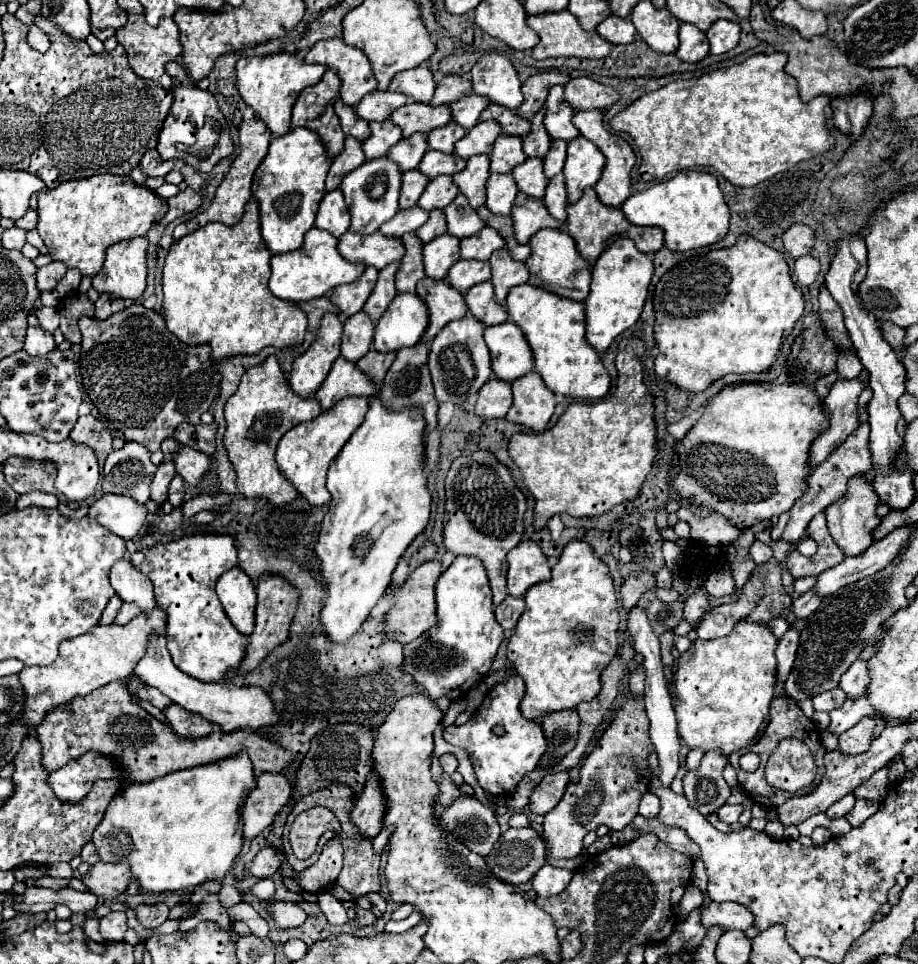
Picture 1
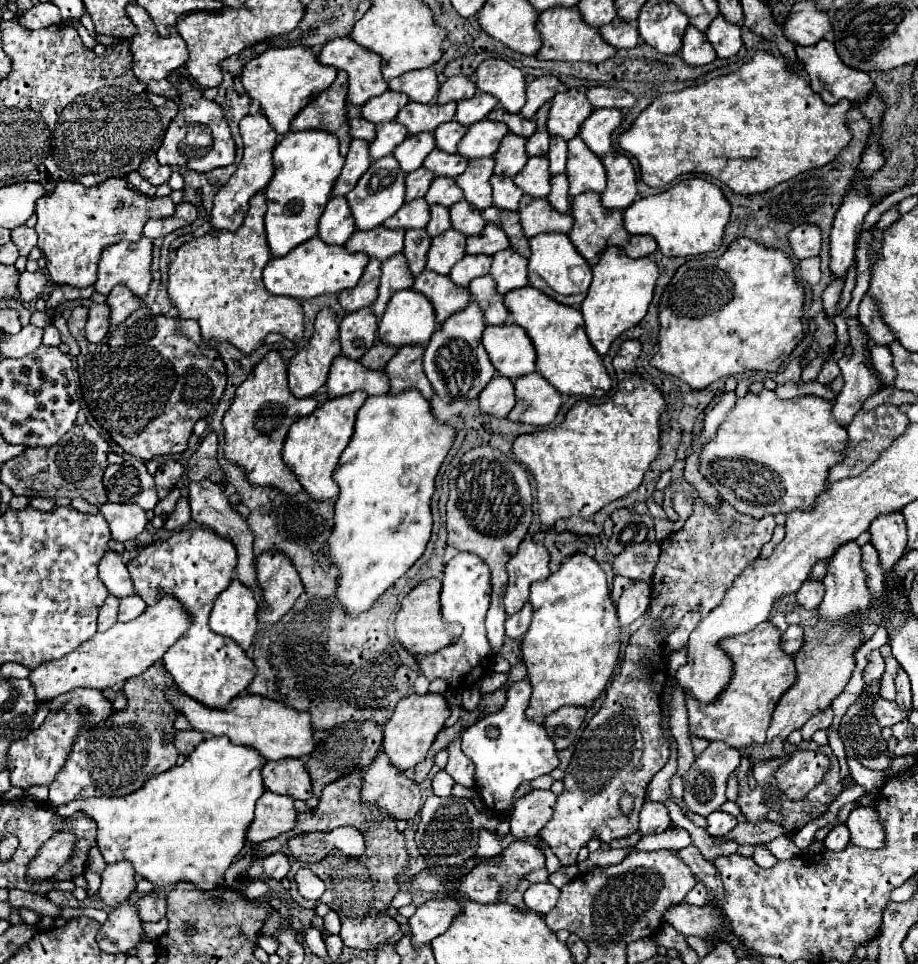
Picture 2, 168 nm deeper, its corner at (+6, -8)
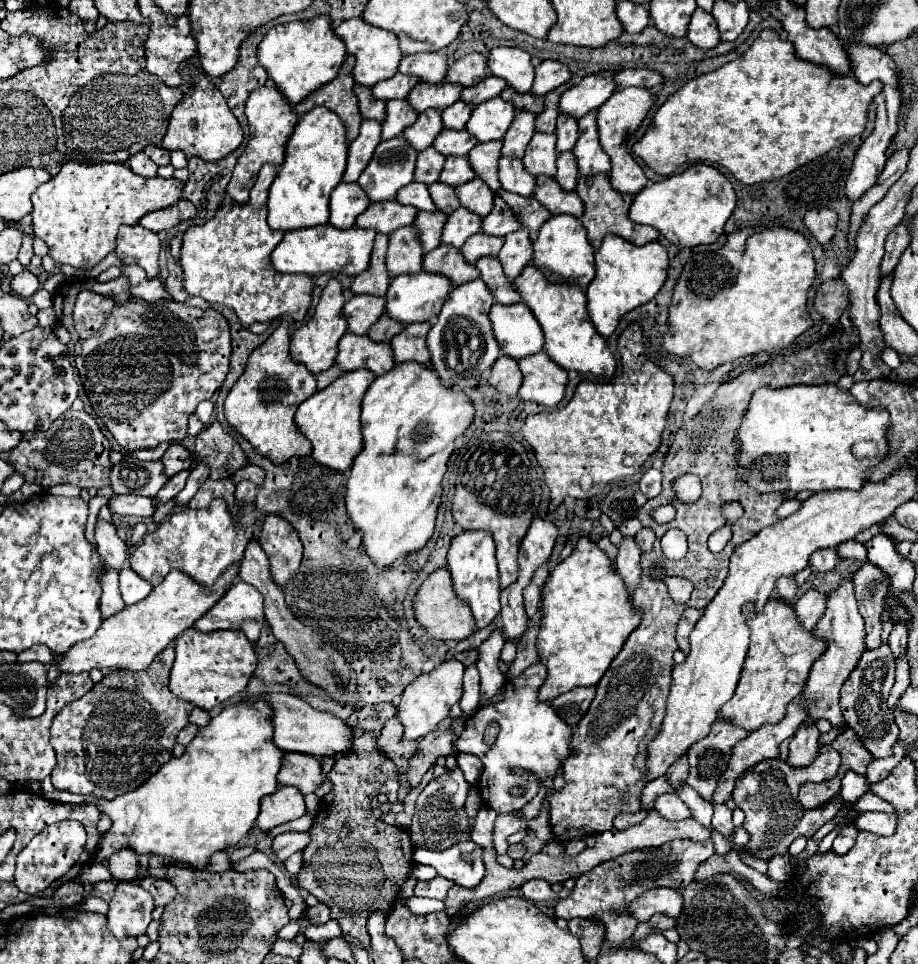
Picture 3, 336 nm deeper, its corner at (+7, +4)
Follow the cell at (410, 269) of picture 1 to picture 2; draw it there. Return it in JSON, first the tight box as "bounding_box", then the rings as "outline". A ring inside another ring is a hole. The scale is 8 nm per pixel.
{"bounding_box":[404,228,430,276],"outline":[[[420,228],[420,230],[408,230],[404,238],[404,256],[408,260],[408,266],[414,276],[418,276],[426,268],[426,252],[430,248],[430,234]]]}

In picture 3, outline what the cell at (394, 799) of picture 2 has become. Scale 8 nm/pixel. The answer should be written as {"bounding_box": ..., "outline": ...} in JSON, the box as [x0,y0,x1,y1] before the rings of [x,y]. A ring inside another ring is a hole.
{"bounding_box":[377,718,417,800],"outline":[[[391,718],[385,722],[379,738],[377,738],[377,746],[381,750],[381,756],[391,760],[397,766],[397,782],[399,782],[399,800],[403,800],[411,788],[409,788],[409,780],[407,780],[407,766],[409,766],[409,758],[413,756],[413,752],[417,750],[417,742],[413,744],[405,744],[401,740],[401,724],[397,718]]]}

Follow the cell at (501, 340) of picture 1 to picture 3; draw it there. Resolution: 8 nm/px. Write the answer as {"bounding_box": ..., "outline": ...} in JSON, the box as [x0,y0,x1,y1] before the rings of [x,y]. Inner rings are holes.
{"bounding_box":[489,304,541,360],"outline":[[[493,304],[489,310],[489,320],[495,340],[505,356],[519,360],[541,352],[541,326],[533,320],[533,314],[525,308],[525,304]]]}

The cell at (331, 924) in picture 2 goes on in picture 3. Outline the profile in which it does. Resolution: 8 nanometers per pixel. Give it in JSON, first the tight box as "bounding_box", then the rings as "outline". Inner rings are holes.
{"bounding_box":[305,904,331,922],"outline":[[[317,904],[313,908],[309,908],[305,912],[305,916],[309,916],[309,920],[317,920],[317,922],[325,922],[331,918],[331,910],[325,904]]]}

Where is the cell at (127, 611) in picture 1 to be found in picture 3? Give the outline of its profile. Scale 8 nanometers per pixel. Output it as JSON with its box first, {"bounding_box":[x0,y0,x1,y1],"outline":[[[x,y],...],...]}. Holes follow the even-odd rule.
{"bounding_box":[119,566,153,606],"outline":[[[125,566],[121,572],[119,572],[119,586],[121,586],[121,594],[123,594],[123,600],[127,606],[131,604],[137,604],[141,602],[145,596],[149,596],[149,592],[153,590],[149,582],[145,582],[143,578],[139,578],[129,566]]]}

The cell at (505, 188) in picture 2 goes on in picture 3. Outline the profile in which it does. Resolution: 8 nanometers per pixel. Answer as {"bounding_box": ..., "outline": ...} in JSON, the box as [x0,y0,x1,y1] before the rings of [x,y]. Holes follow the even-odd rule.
{"bounding_box":[499,156,535,196],"outline":[[[503,156],[499,160],[499,180],[507,192],[515,192],[519,196],[531,196],[535,184],[535,176],[525,172],[523,162],[509,156]]]}

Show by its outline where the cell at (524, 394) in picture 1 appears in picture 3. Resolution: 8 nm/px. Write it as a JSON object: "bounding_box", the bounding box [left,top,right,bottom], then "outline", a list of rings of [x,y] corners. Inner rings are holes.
{"bounding_box":[517,352,567,406],"outline":[[[545,352],[525,356],[517,360],[523,372],[523,384],[519,388],[519,398],[537,402],[543,406],[557,406],[563,400],[567,386],[567,372],[557,368]]]}

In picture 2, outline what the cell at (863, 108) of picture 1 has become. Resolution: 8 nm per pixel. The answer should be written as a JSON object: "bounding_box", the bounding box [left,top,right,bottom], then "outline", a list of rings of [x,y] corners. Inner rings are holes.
{"bounding_box":[796,40,874,104],"outline":[[[820,40],[814,46],[796,46],[796,58],[802,64],[802,70],[808,74],[812,90],[818,92],[826,104],[836,104],[842,98],[848,98],[854,104],[862,104],[868,98],[870,90],[874,88],[874,82],[866,72],[846,68],[846,64],[842,64],[834,44],[828,40]]]}

